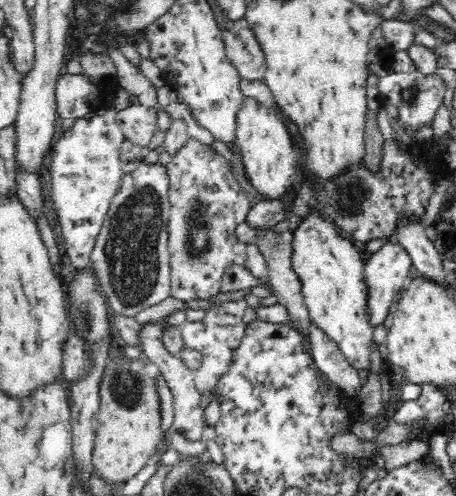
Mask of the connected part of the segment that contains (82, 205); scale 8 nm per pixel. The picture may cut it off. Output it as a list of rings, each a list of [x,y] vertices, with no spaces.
[[[112,108],[103,111],[102,114],[92,114],[87,118],[75,119],[71,130],[60,132],[60,136],[53,146],[50,164],[53,205],[60,222],[66,254],[69,255],[73,266],[76,266],[77,269],[90,267],[90,250],[94,247],[94,238],[97,238],[100,233],[113,195],[117,194],[122,183],[125,160],[121,157],[121,145],[126,139],[117,125],[116,114],[118,111]]]

